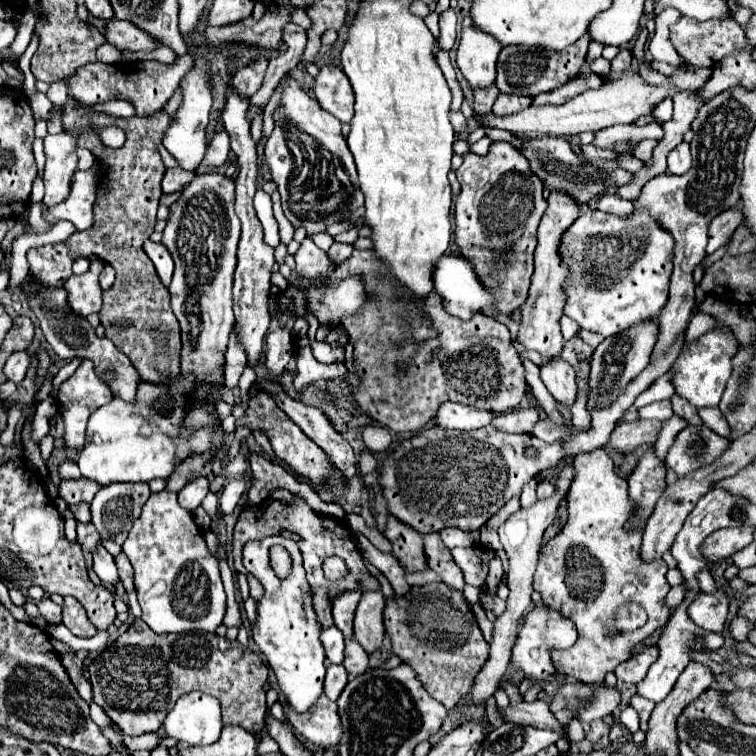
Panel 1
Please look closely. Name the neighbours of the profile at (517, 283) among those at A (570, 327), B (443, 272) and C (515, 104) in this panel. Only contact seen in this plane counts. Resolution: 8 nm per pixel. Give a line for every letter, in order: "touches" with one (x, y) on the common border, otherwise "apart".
A: apart
B: touches (470, 261)
C: apart

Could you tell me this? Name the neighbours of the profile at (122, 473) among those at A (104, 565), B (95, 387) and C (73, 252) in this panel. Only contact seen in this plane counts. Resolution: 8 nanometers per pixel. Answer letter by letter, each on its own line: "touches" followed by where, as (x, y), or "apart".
A: apart
B: touches (92, 413)
C: touches (162, 384)

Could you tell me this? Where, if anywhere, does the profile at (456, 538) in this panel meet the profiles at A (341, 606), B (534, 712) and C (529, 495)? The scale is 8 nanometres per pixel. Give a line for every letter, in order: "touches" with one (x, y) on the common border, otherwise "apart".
A: apart
B: apart
C: apart

